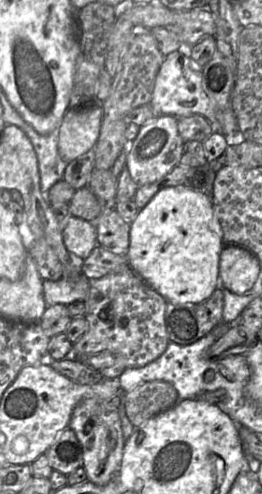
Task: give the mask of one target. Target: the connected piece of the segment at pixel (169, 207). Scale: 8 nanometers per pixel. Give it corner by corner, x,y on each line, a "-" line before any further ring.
166,187
140,209
130,225
126,258
132,270
166,301
174,304
197,304
216,290
220,253
224,246
222,229
212,200
199,189

